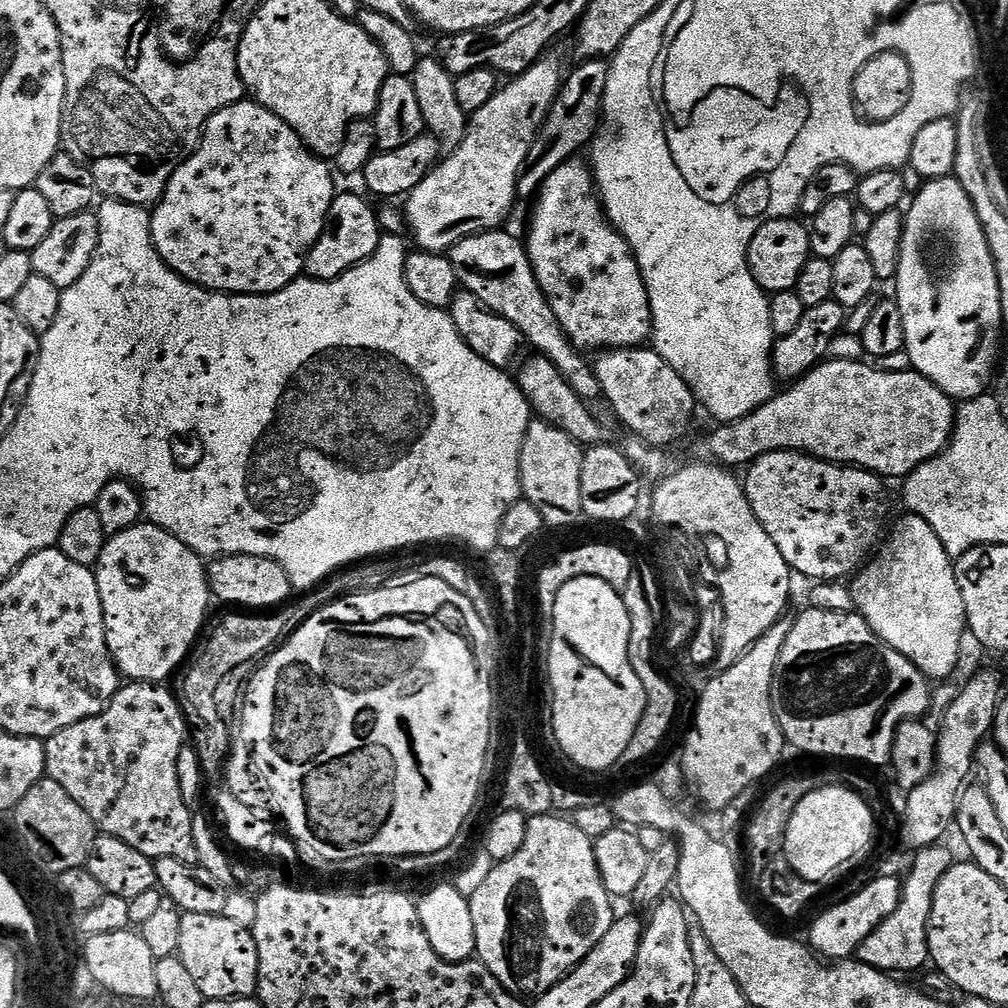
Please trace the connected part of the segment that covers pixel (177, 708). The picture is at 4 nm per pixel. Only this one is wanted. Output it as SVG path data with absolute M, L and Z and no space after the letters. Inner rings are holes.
M156 682L125 683L115 698L108 703L106 710L102 710L102 714L98 714L94 718L86 718L82 722L74 722L74 726L66 726L62 730L58 730L58 734L54 734L44 741L44 749L46 750L44 771L47 779L58 782L58 786L62 786L62 790L66 790L66 794L70 794L70 798L74 798L74 802L78 802L78 806L82 806L82 810L86 810L86 814L92 819L92 825L103 835L118 838L122 842L126 842L126 846L134 846L134 850L138 850L138 854L146 854L154 862L162 858L191 861L196 856L196 846L192 837L194 812L193 809L188 809L191 808L189 801L182 798L182 790L178 782L178 758L186 750L186 744L184 744L186 721L181 701L177 697L175 700L171 690L164 687L168 686L161 686Z

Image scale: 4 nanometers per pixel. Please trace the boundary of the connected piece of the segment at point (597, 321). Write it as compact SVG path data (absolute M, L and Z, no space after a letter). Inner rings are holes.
M580 158L570 159L558 166L558 170L554 170L554 174L550 174L541 186L535 204L526 235L528 257L544 297L550 302L573 346L585 353L596 354L601 350L647 345L653 326L644 275L640 272L632 247L608 220L591 167L585 161L583 164Z

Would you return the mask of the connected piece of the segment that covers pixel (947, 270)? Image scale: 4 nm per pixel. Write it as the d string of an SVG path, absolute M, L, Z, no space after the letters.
M943 176L940 180L930 180L923 185L924 189L911 197L906 208L904 218L904 234L902 236L902 250L900 251L900 261L896 271L894 287L894 299L902 310L902 326L904 327L904 351L908 353L912 368L925 376L930 382L934 382L947 396L951 396L953 401L963 402L973 400L975 396L985 395L989 391L994 380L994 373L997 371L996 355L1000 352L1000 327L1006 324L1006 318L1002 314L1002 294L1000 293L1000 283L998 282L998 270L990 250L990 242L986 238L986 230L982 230L982 222L978 222L978 214L962 186L952 176Z

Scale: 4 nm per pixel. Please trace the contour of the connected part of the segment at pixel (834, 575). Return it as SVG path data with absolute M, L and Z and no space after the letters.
M771 452L759 456L747 465L747 472L748 477L742 480L746 498L793 573L800 575L801 572L812 582L843 581L851 577L881 543L884 519L888 516L888 492L884 489L885 481L876 473L855 466L830 464L802 452Z

